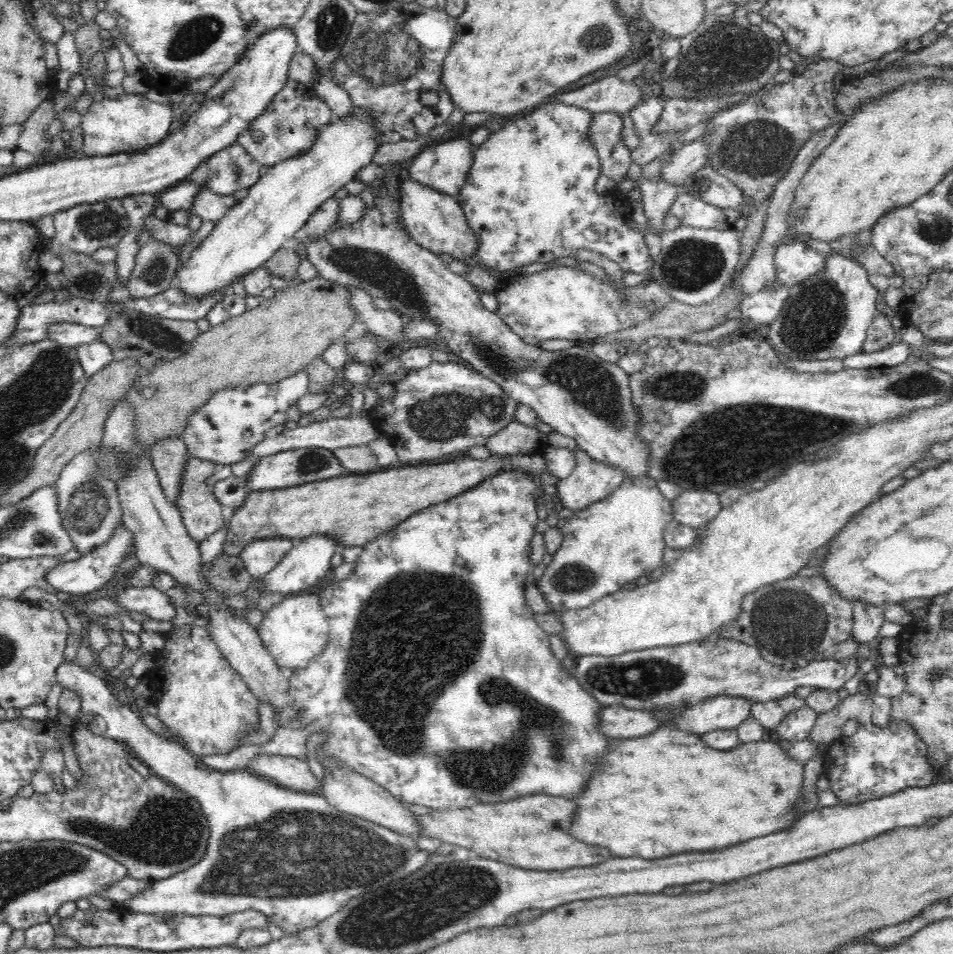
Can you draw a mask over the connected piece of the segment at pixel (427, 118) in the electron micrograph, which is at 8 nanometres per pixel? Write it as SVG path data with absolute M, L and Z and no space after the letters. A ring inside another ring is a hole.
M408 2L397 10L357 12L343 52L332 65L332 75L336 83L348 91L354 106L367 110L384 130L399 132L404 140L418 140L430 134L439 124L456 117L450 93L440 81L446 56L455 40L456 23L457 19L452 18L445 10L426 8L415 2ZM430 89L437 90L439 101L433 107L426 107L419 101L420 93Z

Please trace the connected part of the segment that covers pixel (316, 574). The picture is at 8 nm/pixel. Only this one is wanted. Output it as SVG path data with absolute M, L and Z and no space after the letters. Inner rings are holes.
M324 534L310 536L308 538L295 541L290 552L263 578L263 584L260 595L264 591L272 593L282 592L284 596L290 594L307 592L308 588L316 586L332 567L332 556L339 551L341 547L338 541L329 538Z

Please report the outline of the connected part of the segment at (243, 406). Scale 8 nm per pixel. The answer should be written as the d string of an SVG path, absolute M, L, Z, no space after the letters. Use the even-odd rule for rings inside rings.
M306 370L292 374L280 382L256 384L250 387L225 389L212 396L208 403L190 418L184 440L192 457L208 460L219 467L232 466L248 458L252 448L275 433L287 422L286 412L308 392L309 374Z

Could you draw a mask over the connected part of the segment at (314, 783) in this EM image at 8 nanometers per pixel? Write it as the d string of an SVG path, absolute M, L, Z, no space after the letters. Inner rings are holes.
M261 754L252 757L246 769L293 791L321 793L322 781L316 779L306 760Z

